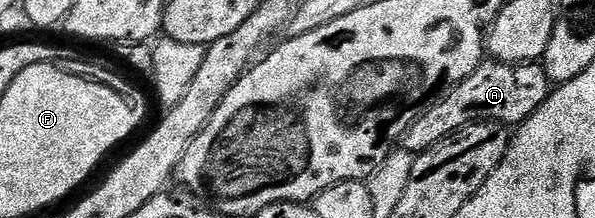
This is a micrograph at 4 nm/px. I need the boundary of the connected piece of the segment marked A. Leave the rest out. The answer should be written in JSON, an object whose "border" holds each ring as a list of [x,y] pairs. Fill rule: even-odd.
{"border":[[[494,60],[484,61],[464,82],[452,86],[444,98],[421,115],[401,139],[402,149],[412,156],[424,154],[442,138],[477,122],[493,122],[508,128],[518,127],[549,97],[549,79],[542,65],[511,65]]]}

